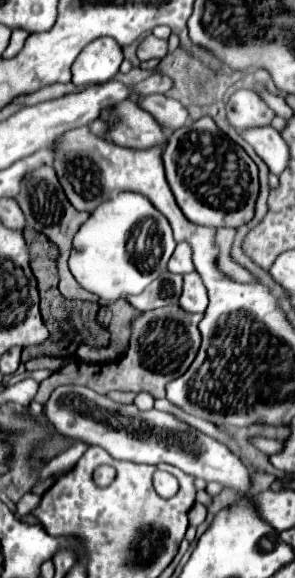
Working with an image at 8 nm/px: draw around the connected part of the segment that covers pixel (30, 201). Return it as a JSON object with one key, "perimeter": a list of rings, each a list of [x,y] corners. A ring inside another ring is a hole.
{"perimeter":[[[40,166],[38,170],[32,170],[28,172],[24,178],[22,178],[22,184],[20,184],[20,192],[16,196],[16,202],[18,206],[22,208],[24,216],[26,216],[26,224],[42,234],[48,236],[48,240],[52,240],[60,254],[58,254],[58,276],[60,276],[60,294],[68,300],[90,300],[90,302],[98,302],[98,296],[96,294],[90,294],[88,290],[84,290],[82,286],[78,286],[78,282],[74,280],[74,276],[70,274],[68,270],[68,252],[70,252],[70,246],[72,246],[72,238],[74,234],[78,232],[78,226],[82,226],[82,222],[88,218],[86,212],[78,212],[66,198],[58,178],[56,178],[56,172],[52,166]]]}

